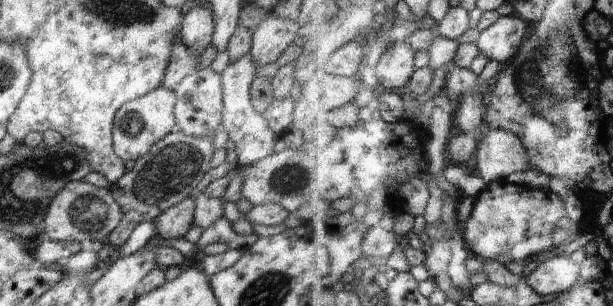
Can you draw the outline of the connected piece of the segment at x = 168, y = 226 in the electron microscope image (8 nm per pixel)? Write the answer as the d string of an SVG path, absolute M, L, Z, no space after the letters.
M193 197L183 198L182 202L161 212L153 224L157 230L156 238L161 240L182 239L194 225L195 204Z

